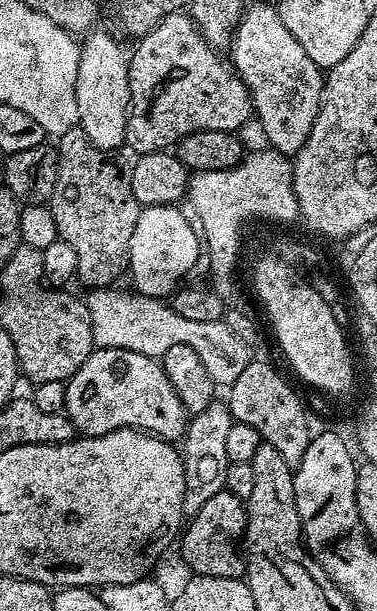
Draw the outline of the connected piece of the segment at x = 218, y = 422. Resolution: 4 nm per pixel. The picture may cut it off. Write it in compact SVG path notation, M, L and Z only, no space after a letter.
M220 400L210 402L201 412L188 419L185 436L179 442L179 453L185 473L184 513L186 515L197 514L199 508L207 500L211 500L211 496L225 490L225 473L230 464L227 456L227 432L233 421L228 405Z

